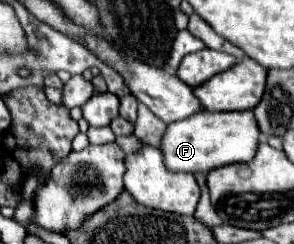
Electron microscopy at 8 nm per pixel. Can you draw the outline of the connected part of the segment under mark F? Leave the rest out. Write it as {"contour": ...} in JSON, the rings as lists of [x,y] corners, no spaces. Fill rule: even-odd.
{"contour":[[[252,110],[242,112],[196,112],[180,122],[172,122],[166,128],[166,134],[162,138],[162,154],[164,162],[172,172],[210,172],[220,166],[236,164],[236,162],[250,162],[258,150],[260,144],[260,132],[258,124],[254,120]]]}

